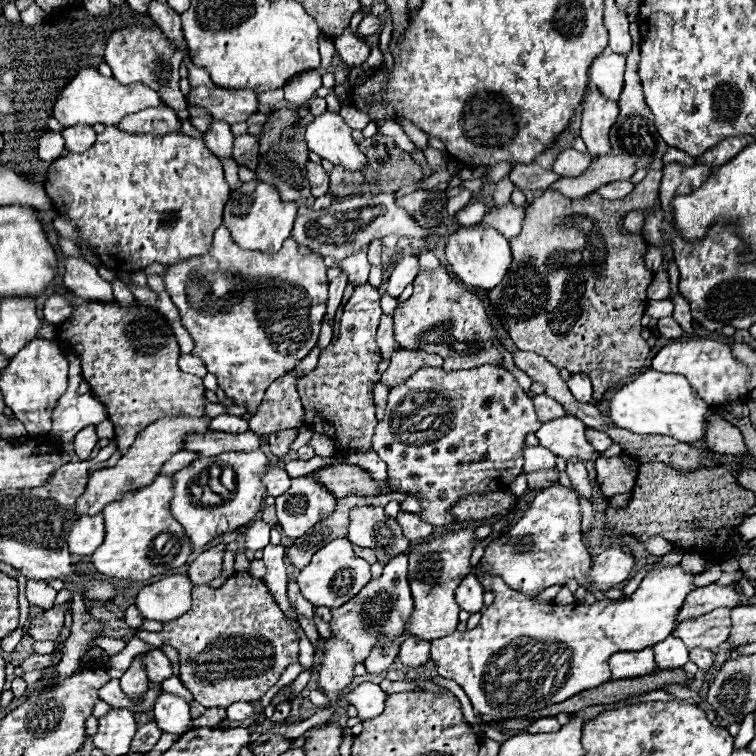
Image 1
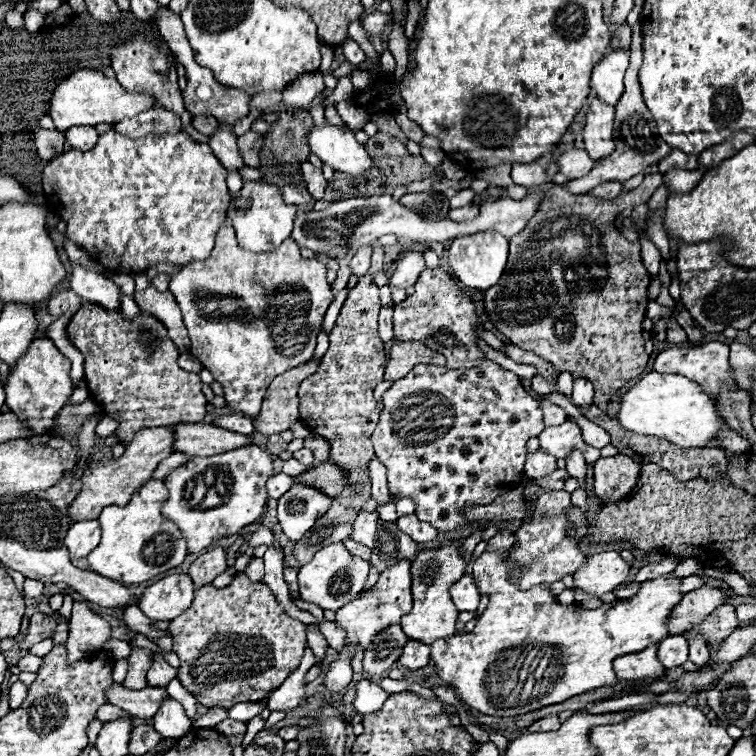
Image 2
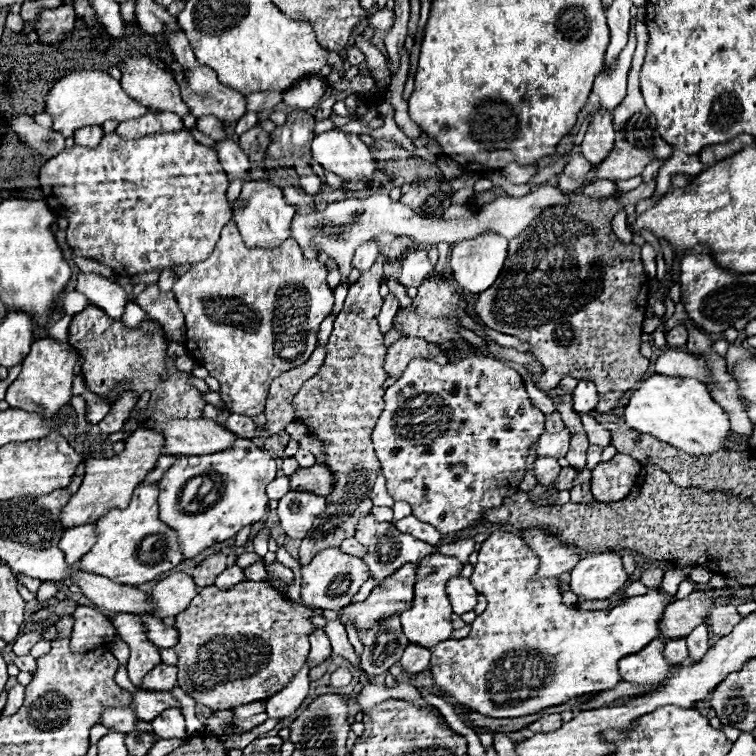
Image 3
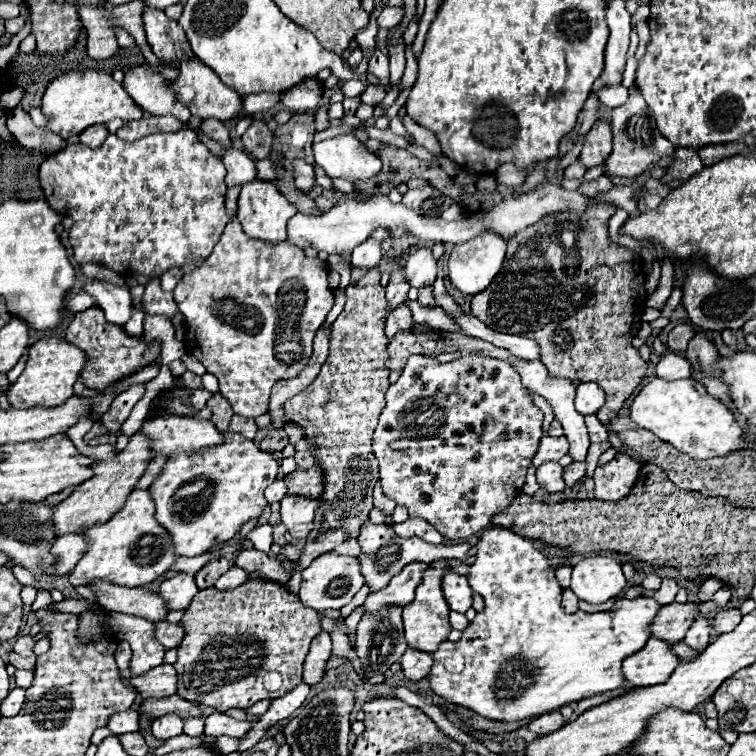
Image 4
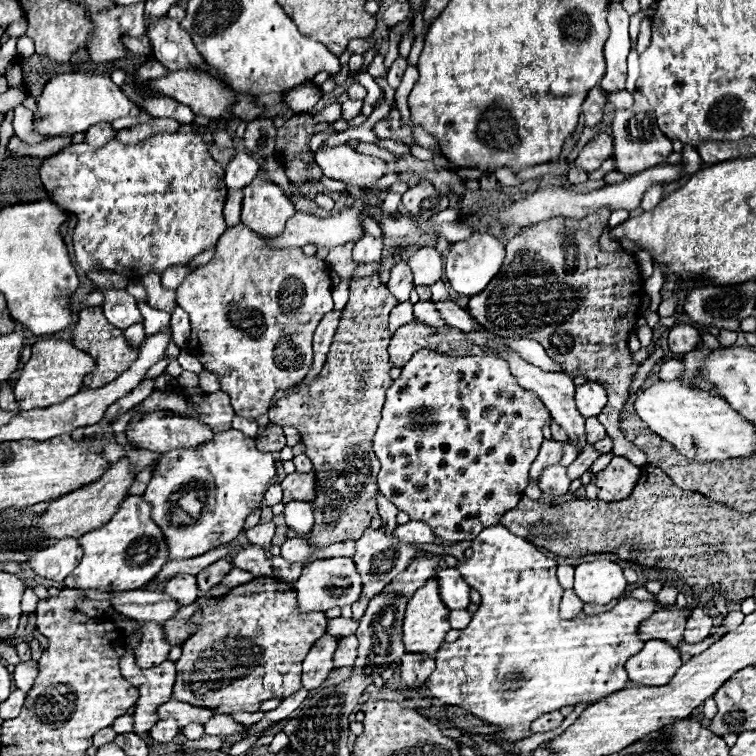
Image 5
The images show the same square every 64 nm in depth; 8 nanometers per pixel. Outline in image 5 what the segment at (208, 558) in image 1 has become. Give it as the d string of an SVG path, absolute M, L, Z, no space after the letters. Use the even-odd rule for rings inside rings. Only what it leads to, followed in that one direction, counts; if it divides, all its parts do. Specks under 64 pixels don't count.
M218 560L214 564L210 564L208 568L204 568L196 578L198 578L198 588L202 594L206 594L208 590L212 590L216 584L222 582L222 578L232 570L232 564L226 560Z

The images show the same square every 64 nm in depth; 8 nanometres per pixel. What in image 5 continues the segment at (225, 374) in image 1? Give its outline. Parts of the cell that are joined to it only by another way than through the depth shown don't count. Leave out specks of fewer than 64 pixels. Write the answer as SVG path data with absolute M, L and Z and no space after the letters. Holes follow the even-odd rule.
M238 224L234 228L228 228L218 244L216 244L216 256L200 266L198 270L194 270L194 274L190 274L176 290L176 302L180 308L184 308L184 312L188 312L190 316L190 322L192 322L192 334L190 334L190 340L186 344L186 350L196 356L204 370L208 372L214 372L220 380L220 388L224 392L228 392L230 400L232 400L232 408L238 416L246 416L246 418L258 418L262 414L268 412L270 408L270 400L272 396L278 392L278 390L284 390L286 386L294 386L298 384L310 370L312 366L312 336L314 336L314 330L318 326L318 322L322 320L322 316L326 312L330 312L334 308L334 302L332 302L332 284L330 284L330 268L326 266L326 262L318 260L316 256L304 256L302 248L282 248L282 250L272 250L264 244L262 238L258 238L258 234L254 234L248 226L244 224Z

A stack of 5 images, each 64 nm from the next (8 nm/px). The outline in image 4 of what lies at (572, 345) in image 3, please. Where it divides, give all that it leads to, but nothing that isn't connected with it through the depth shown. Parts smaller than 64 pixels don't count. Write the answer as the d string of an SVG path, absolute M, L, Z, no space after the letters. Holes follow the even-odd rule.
M592 204L580 218L576 218L576 214L550 214L542 222L536 222L534 226L528 226L526 230L520 230L514 238L508 240L506 260L504 260L502 270L498 272L498 278L494 278L494 282L482 294L472 298L472 314L480 322L490 326L490 330L498 330L502 334L522 334L522 336L528 336L528 338L536 340L540 344L542 362L546 364L546 368L552 376L570 378L570 380L594 380L606 392L606 404L596 414L602 424L610 424L610 420L614 420L618 416L618 410L624 406L624 402L634 392L634 388L642 382L642 378L646 374L646 368L648 368L648 362L644 362L638 356L638 350L630 346L630 342L632 342L632 338L634 338L634 334L636 334L636 330L642 322L640 316L642 316L642 312L646 308L646 300L648 300L648 294L646 294L646 288L644 288L646 274L642 272L642 260L640 260L638 252L622 248L622 246L618 246L616 242L612 242L608 238L608 220L614 212L616 212L616 206L612 206L612 204Z

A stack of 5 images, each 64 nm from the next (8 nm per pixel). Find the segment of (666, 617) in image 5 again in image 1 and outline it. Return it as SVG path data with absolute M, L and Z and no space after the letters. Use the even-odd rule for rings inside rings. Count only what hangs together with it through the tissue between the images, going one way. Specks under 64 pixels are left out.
M708 584L708 586L696 588L686 596L686 602L682 604L682 612L678 612L676 624L684 622L686 618L696 618L698 614L708 614L718 606L734 608L740 604L738 598L740 598L740 592L734 586Z

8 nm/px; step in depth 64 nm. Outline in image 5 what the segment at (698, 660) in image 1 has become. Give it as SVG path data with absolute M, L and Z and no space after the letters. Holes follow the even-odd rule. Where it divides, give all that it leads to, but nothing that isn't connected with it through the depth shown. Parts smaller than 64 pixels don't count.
M696 608L686 622L684 642L686 644L696 644L696 642L708 638L710 630L712 630L712 618L708 614L704 614L702 608Z

